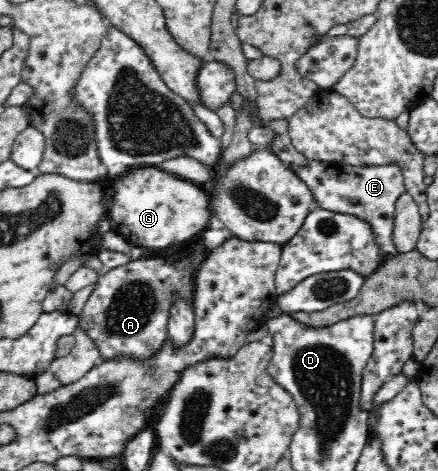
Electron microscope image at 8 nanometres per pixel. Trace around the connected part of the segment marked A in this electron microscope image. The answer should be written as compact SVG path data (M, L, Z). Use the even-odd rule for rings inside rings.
M198 250L186 260L168 264L162 258L131 260L125 266L110 269L96 283L79 315L79 328L94 341L102 360L128 357L151 361L168 339L171 306L178 300L192 304L196 296L196 274L212 250Z

